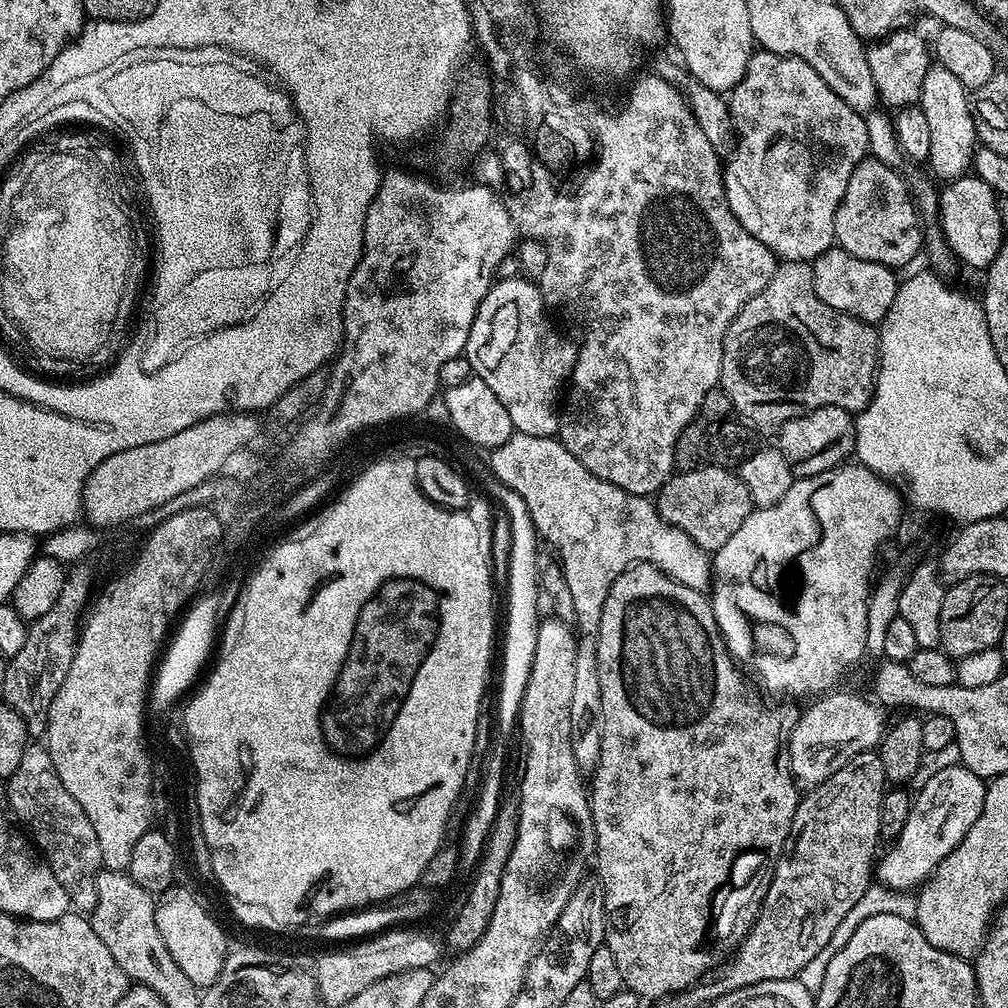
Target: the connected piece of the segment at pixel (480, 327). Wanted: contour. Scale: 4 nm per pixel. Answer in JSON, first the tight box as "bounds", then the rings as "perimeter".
{"bounds":[463,278,578,437],"perimeter":[[[523,278],[497,279],[478,306],[463,355],[468,358],[475,379],[486,382],[486,386],[494,390],[498,402],[506,406],[506,414],[510,414],[510,422],[515,431],[555,437],[560,431],[562,393],[569,383],[572,367],[576,365],[578,348],[573,341],[571,344],[566,337],[556,333],[556,328],[548,321],[547,315],[549,313],[546,311],[544,296],[533,281]]]}

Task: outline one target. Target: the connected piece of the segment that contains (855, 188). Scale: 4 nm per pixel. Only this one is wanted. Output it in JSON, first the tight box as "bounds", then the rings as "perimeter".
{"bounds":[834,158,922,270],"perimeter":[[[865,158],[858,162],[858,166],[854,166],[854,174],[850,174],[850,182],[846,182],[846,194],[834,218],[835,243],[839,247],[845,248],[850,254],[866,262],[878,262],[893,270],[906,267],[919,252],[922,252],[922,228],[920,232],[921,217],[918,215],[918,204],[900,175],[897,169],[886,166],[875,158]]]}

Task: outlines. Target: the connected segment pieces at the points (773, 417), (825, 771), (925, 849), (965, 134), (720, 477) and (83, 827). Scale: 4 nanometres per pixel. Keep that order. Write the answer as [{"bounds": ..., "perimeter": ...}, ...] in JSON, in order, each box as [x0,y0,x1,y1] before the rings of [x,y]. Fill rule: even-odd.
[{"bounds":[719,260,879,430],"perimeter":[[[786,260],[777,263],[770,282],[730,322],[724,335],[719,387],[753,429],[779,430],[786,422],[822,406],[863,412],[876,390],[879,366],[879,331],[826,306],[814,290],[809,261]]]},{"bounds":[786,691,886,786],"perimeter":[[[836,691],[813,699],[813,704],[793,726],[792,737],[786,740],[786,760],[792,763],[791,775],[797,781],[805,780],[808,786],[815,786],[830,778],[834,770],[842,770],[842,766],[846,766],[854,754],[875,749],[886,731],[885,713],[871,699],[863,700],[852,692]]]},{"bounds":[878,766,985,888],"perimeter":[[[957,766],[940,770],[922,786],[914,796],[912,809],[906,818],[906,826],[902,826],[902,834],[891,845],[888,853],[881,855],[878,860],[878,880],[881,880],[888,888],[912,888],[924,883],[931,876],[932,871],[966,838],[966,830],[978,822],[978,814],[982,814],[982,802],[984,801],[985,777],[971,772],[969,768]]]},{"bounds":[918,66,978,182],"perimeter":[[[932,66],[923,83],[918,106],[926,114],[930,126],[930,158],[926,164],[927,167],[932,167],[931,175],[941,176],[941,181],[944,182],[969,175],[978,147],[978,120],[970,103],[969,89],[964,88],[962,82],[958,82],[958,78],[950,74],[950,70]]]},{"bounds":[654,466,754,554],"perimeter":[[[718,466],[676,472],[669,476],[668,481],[660,487],[654,503],[661,518],[690,534],[690,538],[694,538],[694,542],[698,542],[698,546],[705,548],[709,554],[726,546],[734,530],[738,530],[738,526],[742,526],[742,522],[746,522],[746,518],[754,511],[746,482],[742,482],[732,468]]]},{"bounds":[7,742,102,914],"perimeter":[[[40,742],[29,743],[22,754],[22,763],[12,776],[7,777],[7,807],[12,808],[11,815],[21,820],[28,827],[27,835],[31,843],[38,849],[43,860],[50,866],[54,878],[62,882],[62,890],[66,890],[68,903],[77,913],[90,914],[98,902],[98,874],[102,870],[102,850],[98,850],[98,834],[94,834],[94,826],[90,826],[90,818],[86,818],[86,810],[74,802],[70,790],[62,786],[62,778],[58,778],[58,770],[54,770],[54,758],[50,758],[47,747]]]}]

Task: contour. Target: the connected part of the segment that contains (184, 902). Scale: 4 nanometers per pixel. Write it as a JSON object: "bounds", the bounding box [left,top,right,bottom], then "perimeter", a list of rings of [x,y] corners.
{"bounds":[156,886,230,988],"perimeter":[[[173,886],[156,900],[158,934],[166,942],[166,950],[178,962],[182,974],[190,978],[197,988],[209,988],[222,974],[224,959],[228,957],[230,945],[220,929],[220,924],[200,905],[199,895],[190,889]]]}

